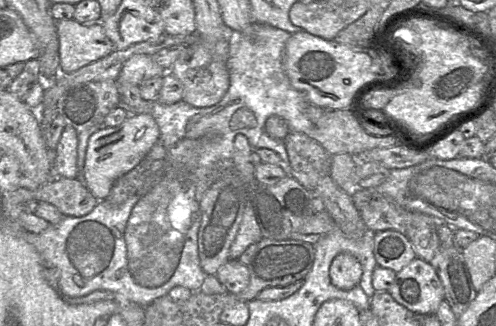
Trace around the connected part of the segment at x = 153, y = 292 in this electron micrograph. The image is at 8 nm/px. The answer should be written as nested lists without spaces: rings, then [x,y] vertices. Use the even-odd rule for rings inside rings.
[[[269,25],[249,26],[244,32],[229,32],[229,55],[227,69],[229,87],[222,100],[208,108],[196,108],[183,100],[171,105],[158,101],[149,103],[144,109],[131,109],[122,100],[119,106],[124,107],[129,116],[149,113],[157,122],[159,141],[167,151],[167,164],[163,176],[146,193],[137,194],[120,205],[111,205],[105,199],[85,216],[64,217],[42,233],[21,231],[20,235],[35,247],[45,268],[58,270],[59,292],[63,297],[77,298],[96,290],[107,290],[113,293],[117,303],[136,303],[146,308],[155,300],[168,294],[175,287],[184,287],[191,292],[202,292],[207,295],[227,294],[226,288],[216,276],[206,276],[198,257],[198,231],[201,223],[200,208],[185,208],[182,203],[176,204],[173,197],[187,187],[195,187],[197,182],[207,176],[207,168],[214,163],[232,159],[234,142],[238,136],[246,137],[251,146],[255,146],[265,130],[269,117],[283,118],[288,133],[309,135],[313,125],[306,117],[307,99],[296,93],[283,69],[285,46],[292,34]],[[249,83],[257,91],[254,98],[248,91]]]

